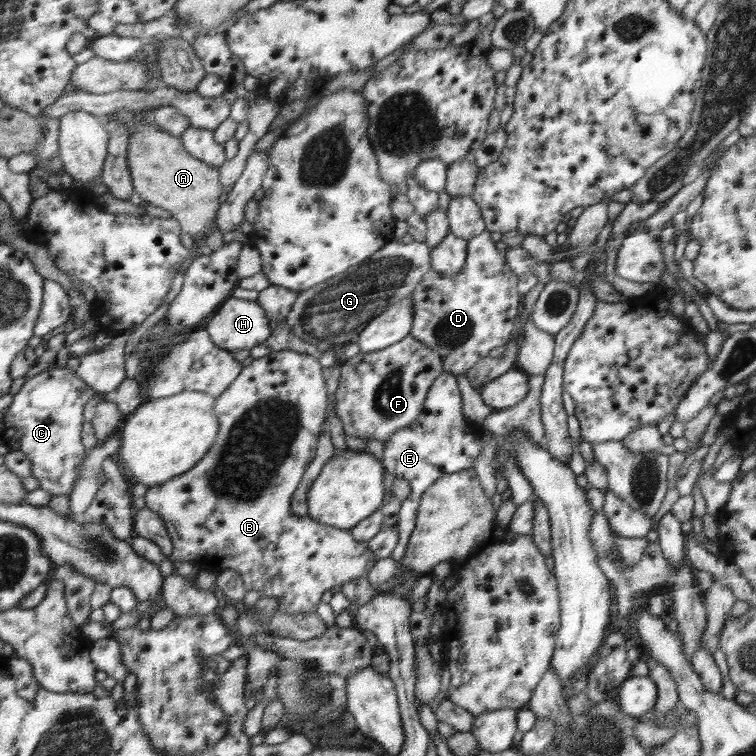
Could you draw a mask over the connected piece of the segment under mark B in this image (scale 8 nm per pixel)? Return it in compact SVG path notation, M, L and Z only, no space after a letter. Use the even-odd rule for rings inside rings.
M292 350L271 351L270 354L261 358L254 359L250 365L244 367L226 390L216 397L216 412L220 412L220 420L224 420L224 424L220 426L220 440L216 440L216 444L212 446L212 452L208 452L208 456L204 456L204 460L200 460L200 464L184 475L176 476L174 479L168 480L156 486L149 487L145 493L146 507L149 510L156 511L161 514L168 534L172 541L172 554L170 561L189 562L197 566L197 569L214 570L217 574L224 570L234 570L240 578L244 588L248 590L256 590L262 598L278 598L278 607L284 614L308 614L314 612L314 608L320 602L320 596L328 590L332 590L334 586L342 586L344 583L352 582L359 579L360 576L366 576L370 568L379 559L368 544L364 541L357 541L348 529L336 528L327 524L296 524L296 518L292 516L291 506L293 504L292 494L296 490L296 486L302 482L303 476L306 474L307 468L310 467L311 461L314 460L317 451L318 434L322 428L322 422L326 420L326 408L328 408L328 398L326 398L326 380L322 376L322 366L316 358L312 358L309 354L300 354L300 352Z

